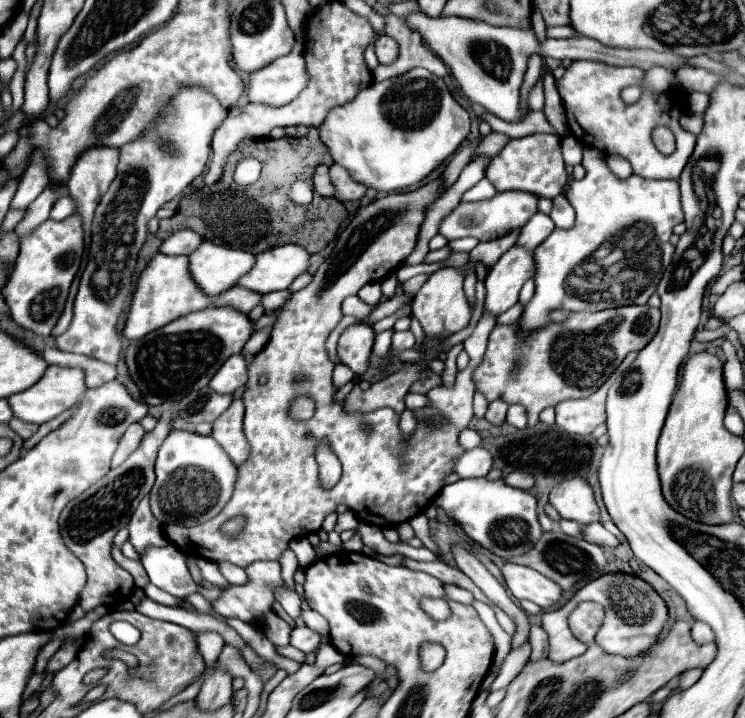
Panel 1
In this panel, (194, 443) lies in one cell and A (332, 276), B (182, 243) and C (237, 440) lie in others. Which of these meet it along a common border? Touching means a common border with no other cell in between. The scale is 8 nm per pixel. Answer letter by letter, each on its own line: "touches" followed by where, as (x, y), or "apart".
A: touches (216, 514)
B: apart
C: touches (223, 449)

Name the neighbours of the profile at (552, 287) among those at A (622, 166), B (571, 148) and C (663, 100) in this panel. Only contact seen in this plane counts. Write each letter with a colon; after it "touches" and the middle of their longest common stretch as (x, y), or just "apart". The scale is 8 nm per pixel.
A: touches (612, 170)
B: touches (582, 154)
C: touches (654, 178)

